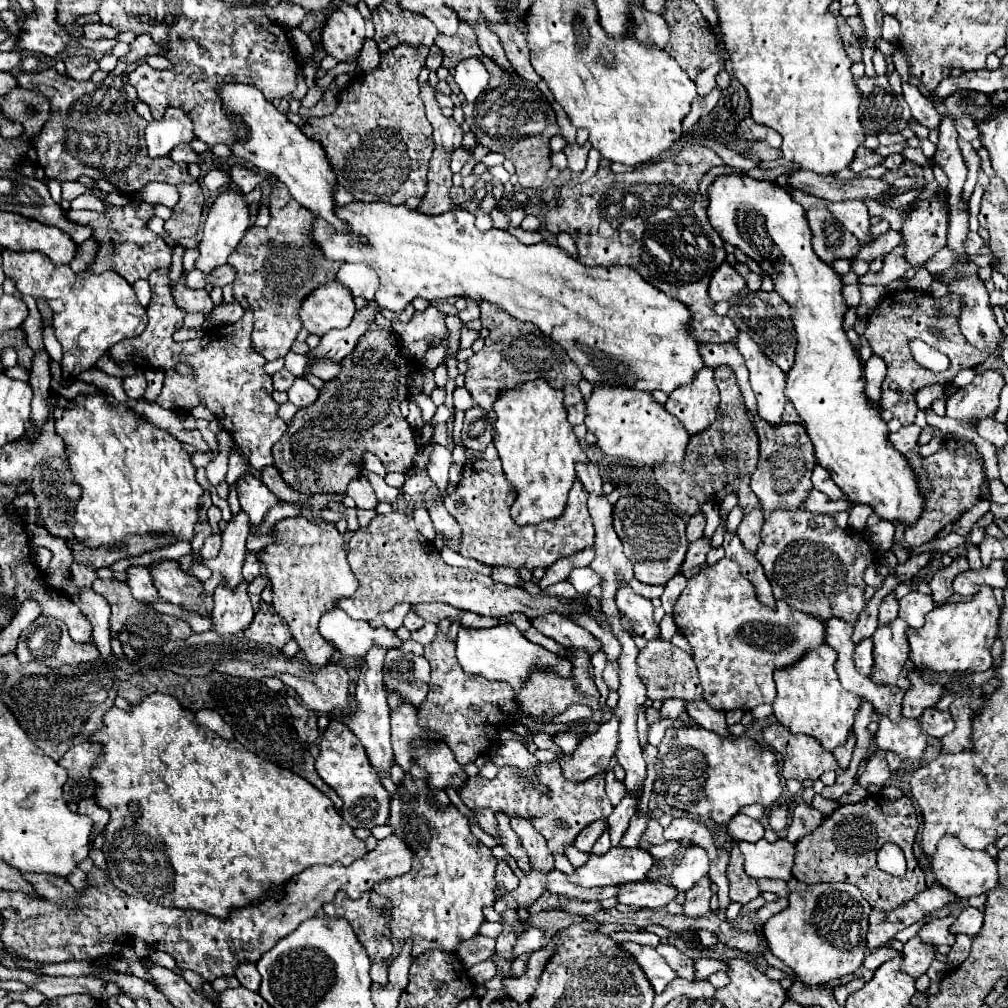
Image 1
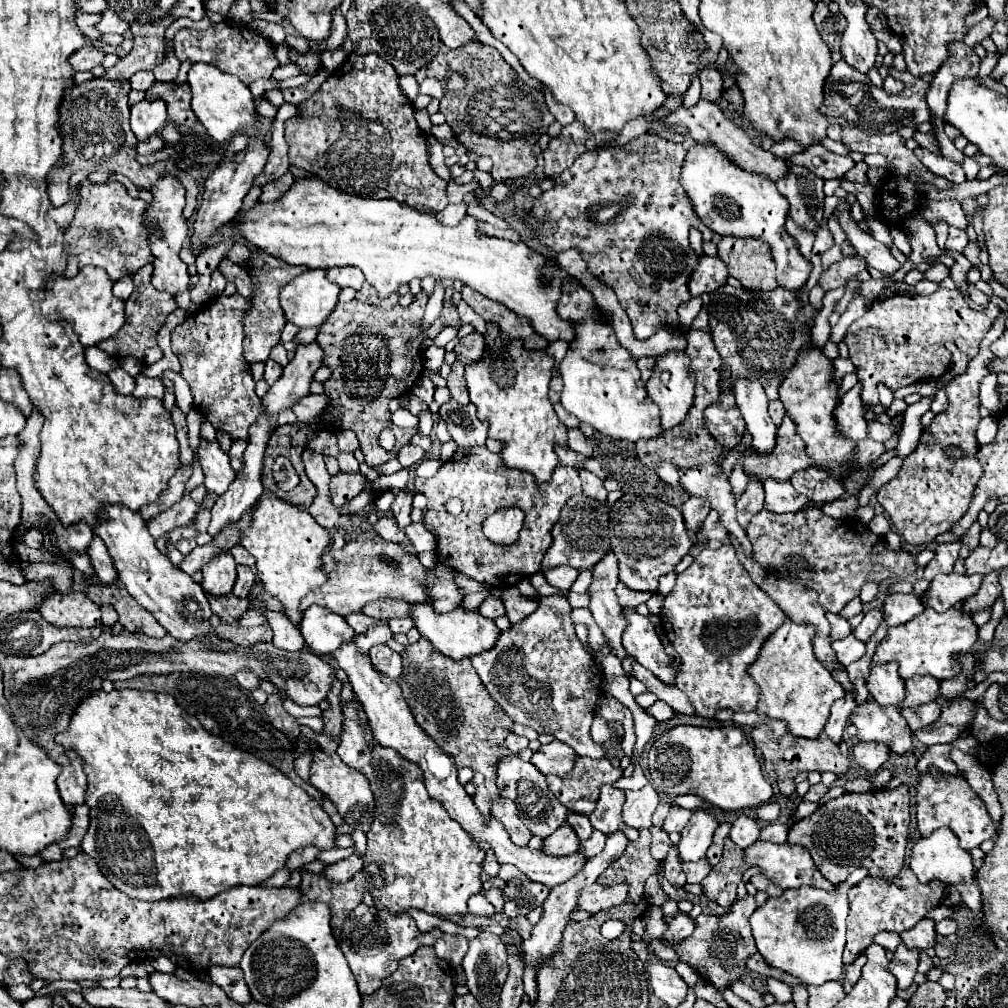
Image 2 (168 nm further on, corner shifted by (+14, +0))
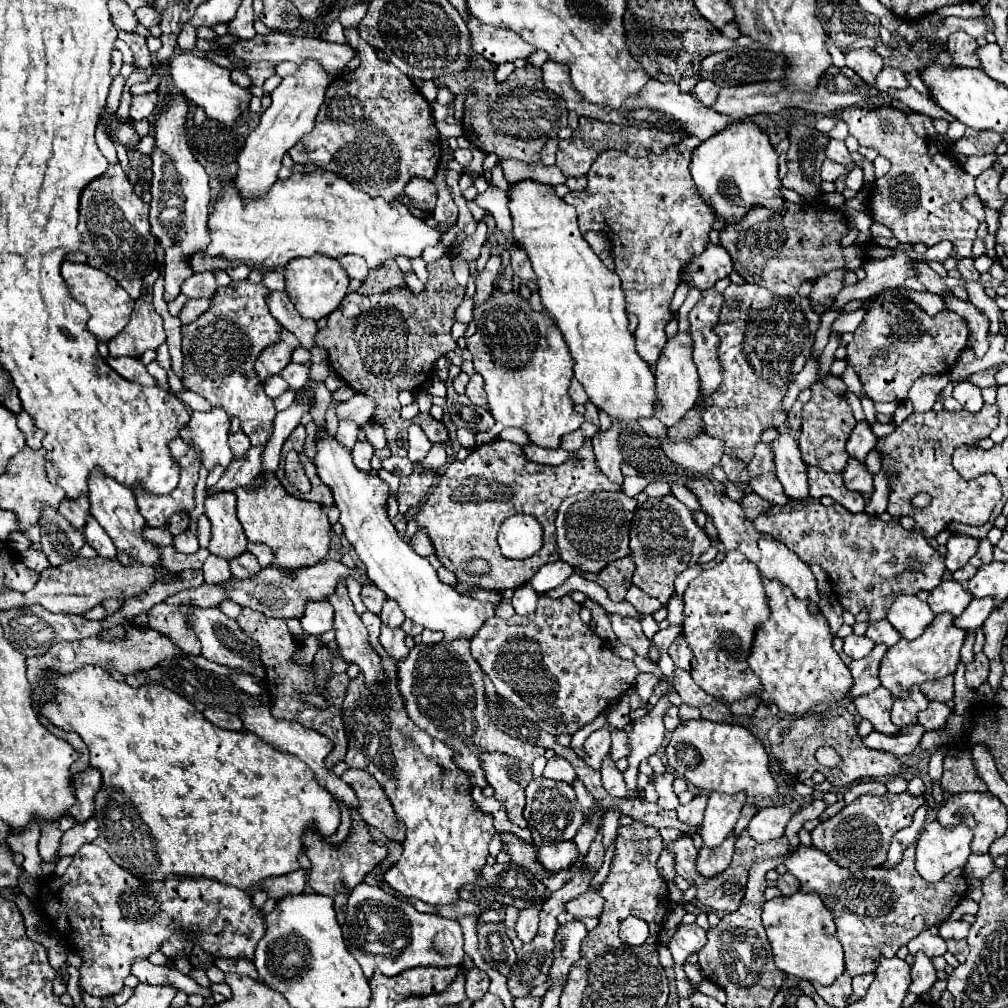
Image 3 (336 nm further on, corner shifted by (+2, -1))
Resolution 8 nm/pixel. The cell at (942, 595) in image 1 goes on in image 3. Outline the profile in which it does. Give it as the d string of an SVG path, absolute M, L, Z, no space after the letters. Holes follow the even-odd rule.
M952 534L952 538L948 540L946 548L948 548L948 554L946 554L946 570L948 572L956 572L964 564L968 564L968 560L976 554L978 540L976 538L962 538L962 536Z

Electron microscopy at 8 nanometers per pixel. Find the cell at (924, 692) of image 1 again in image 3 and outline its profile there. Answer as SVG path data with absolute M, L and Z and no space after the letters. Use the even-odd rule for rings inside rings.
M946 676L942 680L930 680L920 686L920 690L926 694L928 700L938 700L938 702L950 702L954 696L954 678Z

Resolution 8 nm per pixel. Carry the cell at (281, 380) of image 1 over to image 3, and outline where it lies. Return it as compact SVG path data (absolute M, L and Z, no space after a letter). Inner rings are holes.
M288 364L280 376L292 390L300 390L308 380L308 364Z

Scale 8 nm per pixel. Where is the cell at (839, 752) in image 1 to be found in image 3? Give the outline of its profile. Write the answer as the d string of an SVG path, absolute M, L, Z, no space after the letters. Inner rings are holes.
M874 646L874 650L862 658L862 660L854 660L848 668L852 672L854 678L854 686L850 690L850 700L862 696L862 694L870 694L872 690L876 690L880 686L880 678L878 678L878 666L882 656L886 654L886 646Z

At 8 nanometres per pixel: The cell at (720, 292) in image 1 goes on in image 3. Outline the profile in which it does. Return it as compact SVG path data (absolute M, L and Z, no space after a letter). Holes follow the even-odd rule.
M708 242L706 250L688 262L688 274L684 274L684 280L698 290L708 290L714 282L730 276L732 270L730 254L726 254L720 244Z

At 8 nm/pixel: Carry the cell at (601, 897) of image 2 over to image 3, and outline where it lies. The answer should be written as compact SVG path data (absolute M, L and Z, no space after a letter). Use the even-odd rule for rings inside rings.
M586 892L580 894L578 898L570 900L566 904L566 912L570 912L576 918L584 918L584 916L600 916L604 910L606 900L600 896L600 892Z

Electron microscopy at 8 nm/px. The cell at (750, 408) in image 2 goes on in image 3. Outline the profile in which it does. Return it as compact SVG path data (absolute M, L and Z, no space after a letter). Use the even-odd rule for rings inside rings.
M778 434L772 440L776 478L782 482L786 494L792 500L808 498L808 482L806 482L806 464L802 462L796 438L792 434Z

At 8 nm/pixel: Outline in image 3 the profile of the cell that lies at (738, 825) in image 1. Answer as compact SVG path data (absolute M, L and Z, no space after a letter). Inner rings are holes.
M770 806L762 808L748 824L750 838L764 844L774 838L780 838L784 834L784 826L794 814L794 806Z

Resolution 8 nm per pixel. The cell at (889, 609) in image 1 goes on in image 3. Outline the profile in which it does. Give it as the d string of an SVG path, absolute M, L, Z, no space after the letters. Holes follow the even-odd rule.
M878 620L878 622L870 622L866 636L870 640L874 640L876 644L886 644L886 646L894 646L900 640L898 630L888 622L888 620Z

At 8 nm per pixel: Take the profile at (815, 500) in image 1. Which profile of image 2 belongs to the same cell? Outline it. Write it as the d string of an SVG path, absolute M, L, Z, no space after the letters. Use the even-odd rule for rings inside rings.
M768 477L764 481L764 491L766 491L766 503L764 507L772 513L796 513L802 507L808 505L808 499L804 495L800 495L790 481L774 481L772 477Z

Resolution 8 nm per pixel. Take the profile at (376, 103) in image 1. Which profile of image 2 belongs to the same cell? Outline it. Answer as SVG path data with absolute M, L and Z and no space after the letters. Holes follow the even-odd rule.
M368 53L368 55L348 55L348 59L336 69L332 71L326 81L322 83L322 87L304 103L298 105L298 115L294 115L292 119L286 121L286 141L288 141L288 159L290 159L290 165L296 165L304 171L310 171L310 173L316 173L320 179L324 179L326 183L330 183L332 187L340 189L340 191L346 191L350 195L358 195L358 197L370 197L370 199L396 199L396 201L404 201L406 205L418 209L418 213L438 213L442 211L446 205L448 205L448 197L446 197L446 181L442 181L432 169L430 169L430 163L428 163L428 139L426 139L426 133L416 125L416 119L414 119L414 107L410 103L410 99L402 93L400 85L398 85L398 73L394 71L394 67L390 63L386 63L382 57L378 57L376 53Z

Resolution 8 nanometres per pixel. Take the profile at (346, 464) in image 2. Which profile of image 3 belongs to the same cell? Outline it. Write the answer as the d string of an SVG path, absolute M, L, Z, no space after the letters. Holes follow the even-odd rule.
M340 420L340 428L336 434L336 440L342 442L342 446L352 452L354 444L356 444L356 434L358 434L358 426L354 426L350 420Z

